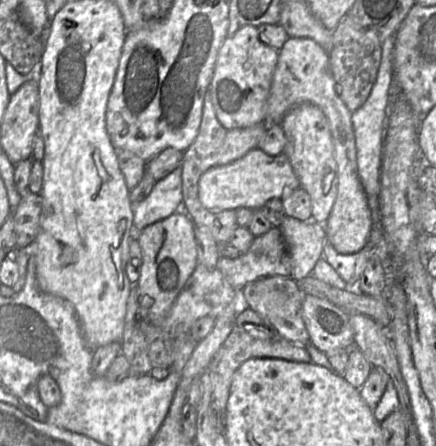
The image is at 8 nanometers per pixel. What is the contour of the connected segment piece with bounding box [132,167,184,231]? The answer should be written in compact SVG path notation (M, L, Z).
M177 167L158 180L150 194L134 205L133 229L141 231L146 226L183 210L182 169Z

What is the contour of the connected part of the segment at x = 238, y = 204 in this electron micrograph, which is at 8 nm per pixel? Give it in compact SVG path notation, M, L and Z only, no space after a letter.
M254 148L240 159L212 167L202 174L198 182L198 197L201 204L211 211L237 210L242 207L256 210L261 209L268 200L283 199L299 187L299 179L284 152L271 156L260 148Z

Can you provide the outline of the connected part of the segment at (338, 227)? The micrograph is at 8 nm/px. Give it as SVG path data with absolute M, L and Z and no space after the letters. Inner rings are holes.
M288 37L278 53L278 62L266 103L266 122L281 123L285 114L294 106L312 103L318 106L328 119L335 149L338 173L338 193L327 222L324 224L327 240L341 254L353 254L368 243L372 216L368 197L361 183L352 113L339 97L335 80L329 67L328 53L310 38Z

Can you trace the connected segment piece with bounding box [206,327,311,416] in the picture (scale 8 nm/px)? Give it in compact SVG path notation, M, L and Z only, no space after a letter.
M234 327L206 369L212 384L212 398L216 404L216 410L223 416L229 398L232 377L240 365L250 358L276 358L300 363L311 362L310 354L305 346L288 341L279 334L275 334L269 339L263 339L244 329Z

